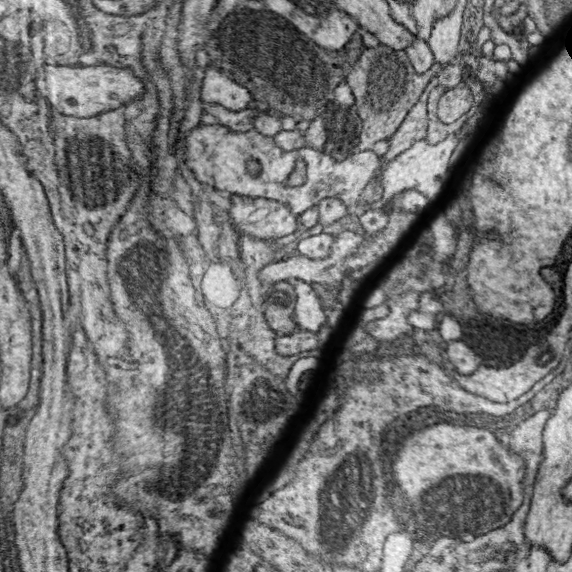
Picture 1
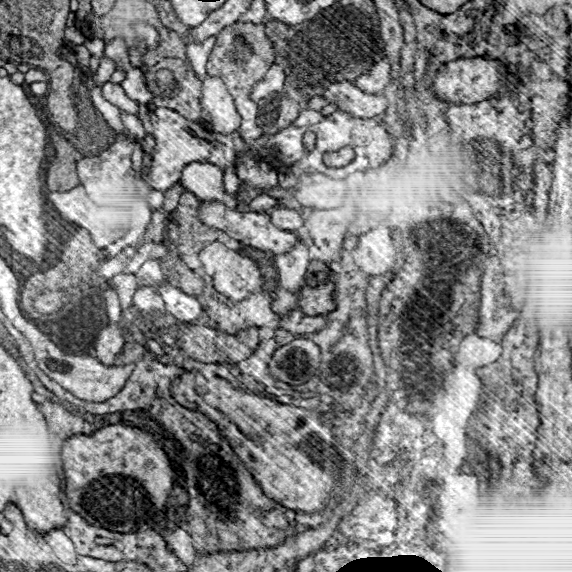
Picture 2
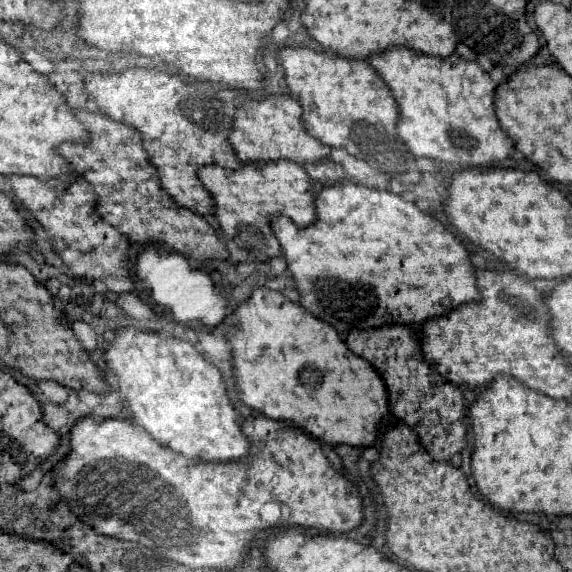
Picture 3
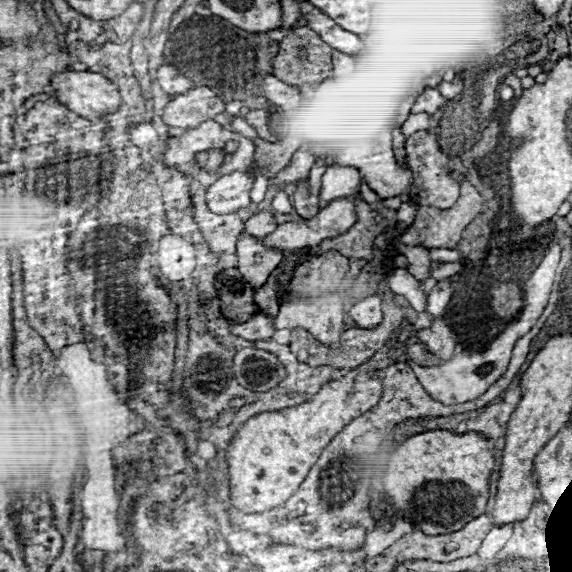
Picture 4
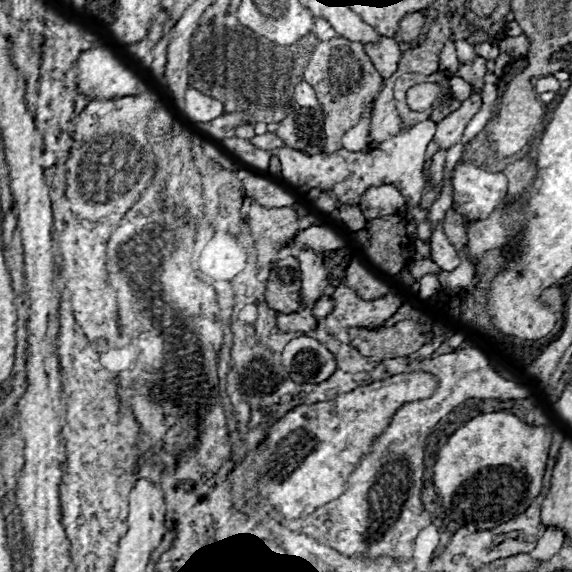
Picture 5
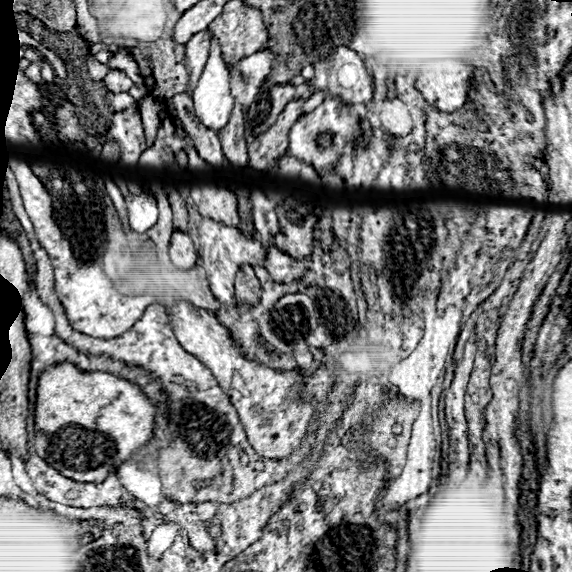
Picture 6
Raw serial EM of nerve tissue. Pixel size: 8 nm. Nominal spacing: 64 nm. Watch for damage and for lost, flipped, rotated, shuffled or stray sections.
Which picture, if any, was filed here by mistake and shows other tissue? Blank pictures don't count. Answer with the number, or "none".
3

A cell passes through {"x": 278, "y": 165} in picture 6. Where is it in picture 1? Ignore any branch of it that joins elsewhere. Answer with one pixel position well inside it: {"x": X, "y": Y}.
{"x": 264, "y": 219}

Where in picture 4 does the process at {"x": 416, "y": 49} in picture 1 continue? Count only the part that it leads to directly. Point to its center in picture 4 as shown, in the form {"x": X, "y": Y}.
{"x": 344, "y": 66}

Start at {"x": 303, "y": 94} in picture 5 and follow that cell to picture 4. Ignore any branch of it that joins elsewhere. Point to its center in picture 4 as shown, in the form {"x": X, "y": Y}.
{"x": 279, "y": 93}

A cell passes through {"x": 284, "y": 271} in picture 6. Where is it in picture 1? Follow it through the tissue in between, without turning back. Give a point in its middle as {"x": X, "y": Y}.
{"x": 288, "y": 345}

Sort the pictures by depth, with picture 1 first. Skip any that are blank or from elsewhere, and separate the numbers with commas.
1, 5, 2, 4, 6

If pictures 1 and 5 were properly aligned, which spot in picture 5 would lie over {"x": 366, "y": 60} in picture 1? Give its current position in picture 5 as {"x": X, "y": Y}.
{"x": 318, "y": 51}

